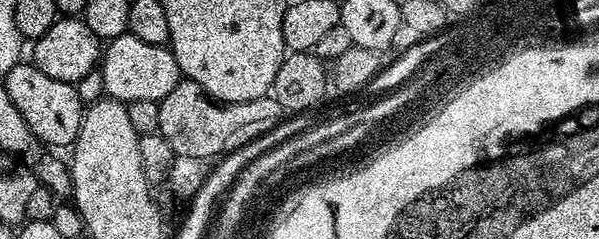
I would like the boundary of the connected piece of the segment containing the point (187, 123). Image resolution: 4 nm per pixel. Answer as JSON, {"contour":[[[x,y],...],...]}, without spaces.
{"contour":[[[181,80],[174,88],[174,92],[170,92],[170,96],[166,96],[160,101],[160,111],[158,112],[160,129],[158,133],[166,140],[166,144],[170,144],[170,148],[174,148],[174,152],[181,159],[212,158],[211,160],[216,160],[227,154],[232,147],[250,144],[250,140],[254,140],[254,136],[262,136],[262,132],[270,132],[270,128],[274,128],[274,124],[278,124],[285,117],[286,112],[282,108],[282,104],[278,104],[278,100],[274,97],[259,98],[253,102],[221,104],[209,98],[198,84]]]}

